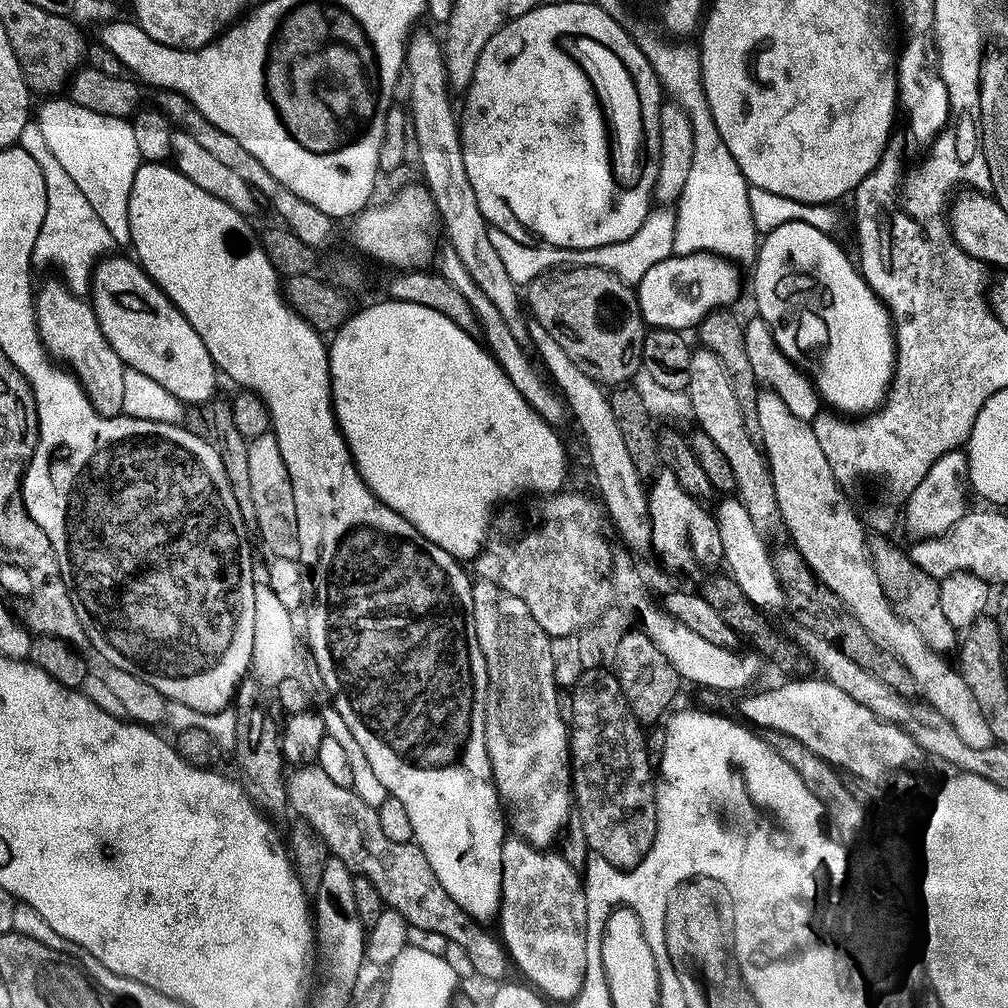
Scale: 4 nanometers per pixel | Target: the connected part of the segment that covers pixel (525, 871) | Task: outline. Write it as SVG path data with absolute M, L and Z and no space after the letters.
M508 838L504 841L504 878L502 880L502 902L500 903L500 915L498 917L499 935L502 937L502 943L508 949L509 956L512 957L512 963L517 969L524 971L523 979L531 987L535 988L541 996L549 1001L557 1000L560 1004L571 1005L582 994L582 982L586 982L586 894L584 893L584 881L581 873L570 866L560 854L552 850L535 848L532 844L527 844L519 838Z

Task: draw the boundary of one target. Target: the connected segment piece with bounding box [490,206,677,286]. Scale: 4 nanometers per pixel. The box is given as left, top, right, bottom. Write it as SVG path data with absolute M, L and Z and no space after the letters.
M657 207L646 218L642 230L638 230L638 234L634 234L634 238L630 238L626 242L618 242L614 246L602 246L581 252L573 252L571 248L553 248L551 244L546 243L523 244L510 238L510 234L502 234L502 230L497 228L491 229L490 243L494 246L498 258L502 258L502 266L506 266L506 274L510 274L510 278L517 286L534 283L543 272L570 268L601 268L622 278L622 282L639 286L642 278L646 278L646 274L650 274L650 270L654 270L654 266L658 266L658 262L666 262L674 255L676 215L677 213L671 207Z

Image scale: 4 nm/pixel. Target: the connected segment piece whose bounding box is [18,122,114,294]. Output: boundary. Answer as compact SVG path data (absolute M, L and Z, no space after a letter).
M39 123L28 124L22 131L18 144L26 150L26 154L30 154L30 158L34 158L34 162L38 162L38 166L42 166L48 191L46 222L38 234L35 263L37 265L57 264L61 272L59 275L63 277L68 287L77 294L83 293L89 287L94 269L113 251L111 248L114 248L114 241L110 230L106 230L106 226L102 224L102 218L98 218L98 214L94 212L94 206L90 206L86 194L82 194L74 178L70 178L70 174L62 170L58 158L54 158Z

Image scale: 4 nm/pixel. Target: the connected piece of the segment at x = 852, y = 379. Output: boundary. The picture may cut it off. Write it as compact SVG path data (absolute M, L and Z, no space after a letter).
M790 222L767 233L754 265L756 308L760 311L759 319L770 326L781 354L801 369L816 371L814 387L821 401L845 417L863 418L880 411L892 391L892 380L896 377L896 337L892 318L873 285L860 277L851 258L835 242L833 237L822 234L822 230L814 230L814 226L802 222Z

